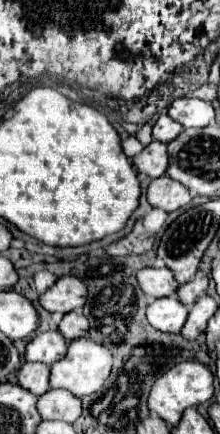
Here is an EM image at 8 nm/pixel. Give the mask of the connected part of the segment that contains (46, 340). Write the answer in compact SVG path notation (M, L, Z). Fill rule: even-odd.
M40 332L26 344L26 360L28 362L44 362L44 364L54 364L66 354L66 344L64 336L60 332Z

